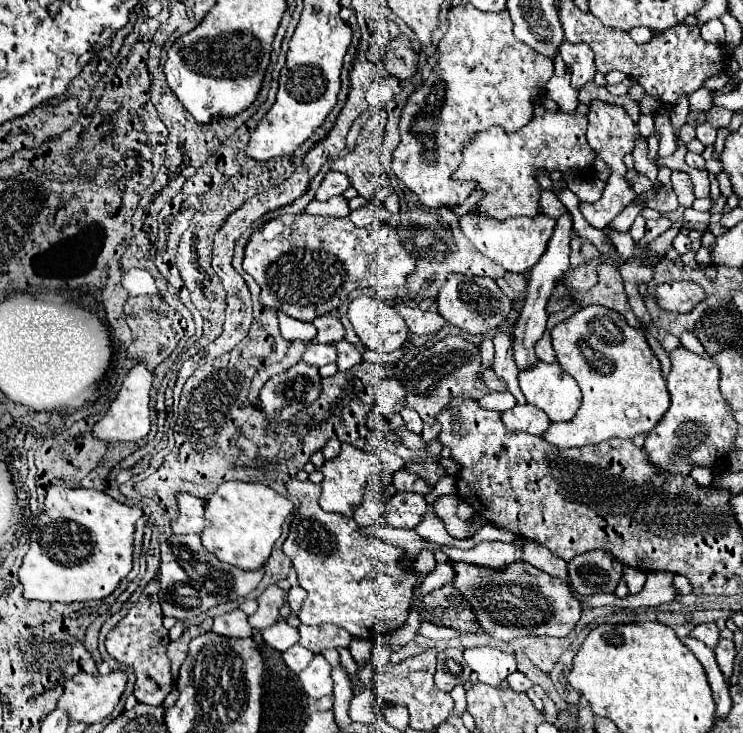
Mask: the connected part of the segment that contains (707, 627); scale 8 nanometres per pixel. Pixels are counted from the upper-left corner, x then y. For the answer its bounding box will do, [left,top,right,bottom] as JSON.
[690,622,720,648]

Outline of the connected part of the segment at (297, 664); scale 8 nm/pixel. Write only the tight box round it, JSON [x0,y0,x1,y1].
[282,644,314,674]

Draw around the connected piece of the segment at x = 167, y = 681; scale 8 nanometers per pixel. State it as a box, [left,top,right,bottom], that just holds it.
[106,580,172,706]

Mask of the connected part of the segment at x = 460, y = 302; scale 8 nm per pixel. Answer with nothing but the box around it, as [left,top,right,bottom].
[436,274,512,334]

